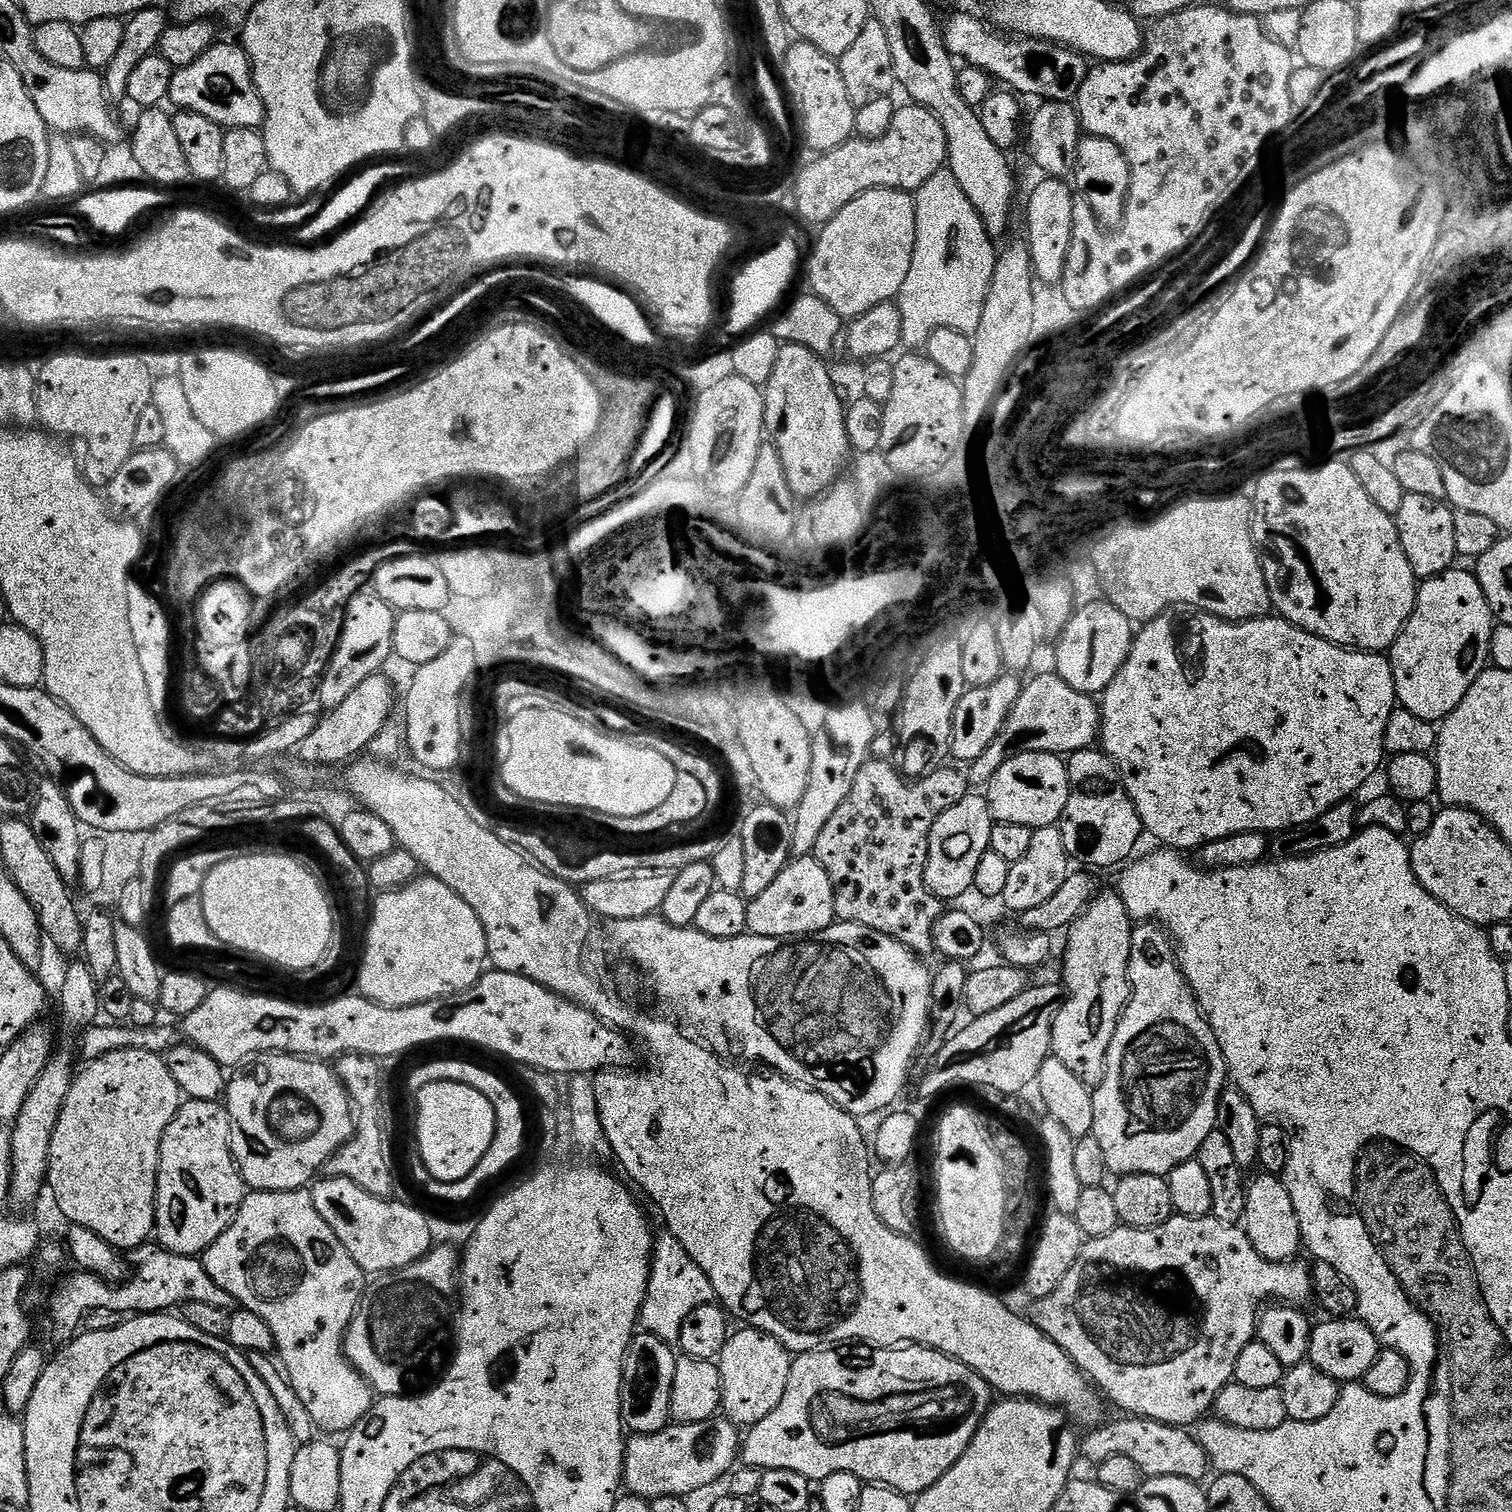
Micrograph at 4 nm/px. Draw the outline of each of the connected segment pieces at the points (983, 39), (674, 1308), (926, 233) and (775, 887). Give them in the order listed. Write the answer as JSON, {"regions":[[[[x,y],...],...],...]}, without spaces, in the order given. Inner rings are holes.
{"regions":[[[[956,12],[943,21],[944,45],[957,61],[967,67],[982,70],[993,81],[1000,80],[1005,89],[1024,96],[1037,96],[1037,101],[1075,101],[1082,82],[1088,77],[1089,57],[1062,44],[1051,44],[1048,40],[1029,40],[1015,34],[1005,34],[995,27],[983,24],[968,12]]],[[[664,1230],[655,1237],[652,1250],[652,1273],[648,1279],[648,1293],[640,1311],[639,1327],[643,1331],[662,1338],[662,1342],[675,1345],[680,1338],[682,1322],[690,1315],[690,1310],[698,1310],[698,1306],[713,1303],[714,1297],[710,1278],[702,1274],[702,1266],[686,1254],[682,1242],[674,1238],[671,1232]]],[[[935,172],[916,189],[914,199],[917,236],[913,260],[906,282],[894,300],[902,314],[902,344],[908,350],[923,349],[940,327],[975,337],[998,255],[997,245],[992,245],[993,237],[989,236],[978,210],[970,206],[970,198],[962,194],[962,186],[958,186],[958,178],[952,172]]],[[[815,855],[801,856],[793,859],[774,878],[774,882],[758,898],[754,898],[748,905],[748,932],[754,936],[769,936],[770,938],[782,938],[787,940],[797,936],[812,936],[816,932],[826,930],[836,920],[836,895],[834,886],[830,882],[830,874],[822,866],[822,862],[816,860]]]]}

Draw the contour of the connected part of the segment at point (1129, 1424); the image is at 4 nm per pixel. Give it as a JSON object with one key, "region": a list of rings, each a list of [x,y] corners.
{"region":[[[1128,1416],[1112,1420],[1093,1427],[1088,1437],[1082,1440],[1082,1456],[1098,1466],[1106,1462],[1114,1454],[1122,1454],[1138,1462],[1138,1470],[1142,1470],[1145,1477],[1186,1478],[1197,1482],[1203,1481],[1203,1476],[1210,1472],[1206,1450],[1196,1441],[1195,1435],[1188,1428],[1175,1428],[1173,1424],[1163,1424],[1157,1420],[1143,1420],[1141,1416]]]}

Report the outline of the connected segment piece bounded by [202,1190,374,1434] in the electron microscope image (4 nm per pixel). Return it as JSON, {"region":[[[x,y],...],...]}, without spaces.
{"region":[[[249,1191],[245,1195],[234,1222],[230,1222],[227,1230],[210,1245],[207,1252],[203,1253],[202,1259],[206,1266],[206,1274],[210,1274],[210,1278],[214,1278],[214,1282],[218,1282],[218,1286],[222,1286],[222,1290],[226,1290],[226,1294],[230,1294],[236,1299],[237,1305],[243,1311],[258,1314],[258,1318],[262,1318],[262,1322],[266,1322],[266,1326],[270,1326],[270,1334],[274,1334],[274,1342],[276,1343],[275,1351],[280,1352],[280,1360],[284,1363],[284,1372],[288,1375],[289,1382],[292,1383],[292,1392],[300,1399],[305,1414],[324,1432],[341,1432],[341,1434],[351,1432],[354,1425],[368,1415],[368,1411],[372,1409],[374,1403],[372,1388],[362,1378],[360,1371],[348,1361],[348,1356],[344,1353],[344,1335],[348,1333],[350,1322],[356,1316],[356,1311],[360,1309],[360,1299],[364,1297],[366,1287],[366,1274],[360,1269],[358,1262],[354,1262],[354,1258],[350,1258],[346,1246],[342,1246],[342,1242],[338,1242],[338,1234],[334,1234],[334,1230],[330,1230],[330,1226],[326,1226],[322,1214],[318,1214],[318,1210],[314,1210],[314,1198],[311,1191]]]}

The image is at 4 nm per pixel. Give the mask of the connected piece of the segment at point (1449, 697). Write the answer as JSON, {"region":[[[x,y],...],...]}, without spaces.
{"region":[[[1453,566],[1447,572],[1423,581],[1416,589],[1416,609],[1404,623],[1403,630],[1390,649],[1399,707],[1410,710],[1410,714],[1423,720],[1445,720],[1456,709],[1458,702],[1466,698],[1470,686],[1474,686],[1485,668],[1489,667],[1493,627],[1494,617],[1486,602],[1486,594],[1482,594],[1482,586],[1475,571],[1463,572],[1460,566]]]}

